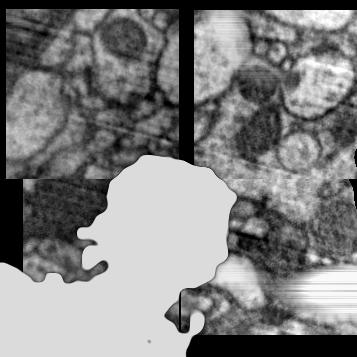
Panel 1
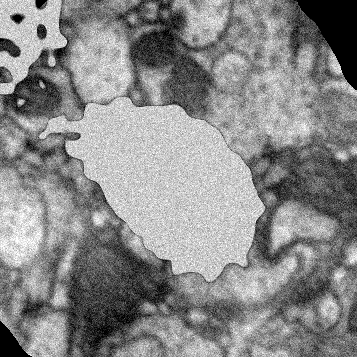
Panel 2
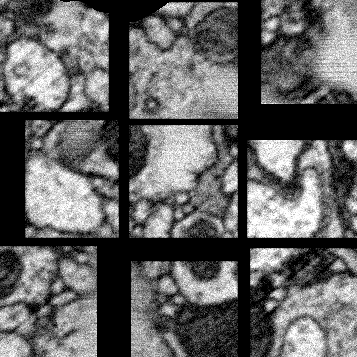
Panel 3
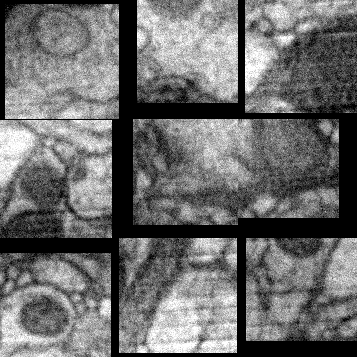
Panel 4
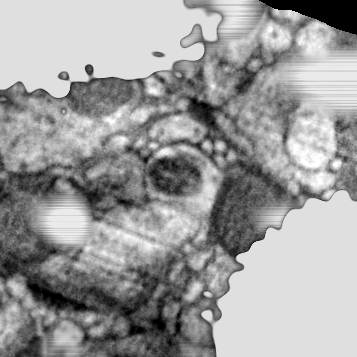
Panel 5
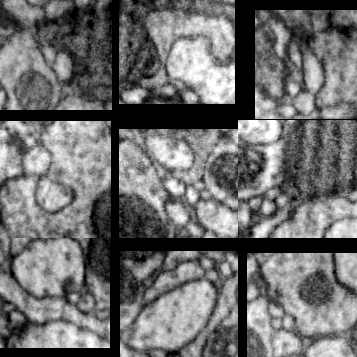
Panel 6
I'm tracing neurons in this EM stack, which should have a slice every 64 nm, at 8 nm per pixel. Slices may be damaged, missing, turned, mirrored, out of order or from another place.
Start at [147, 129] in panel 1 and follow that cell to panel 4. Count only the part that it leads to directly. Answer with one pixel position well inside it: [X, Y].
[336, 312]

